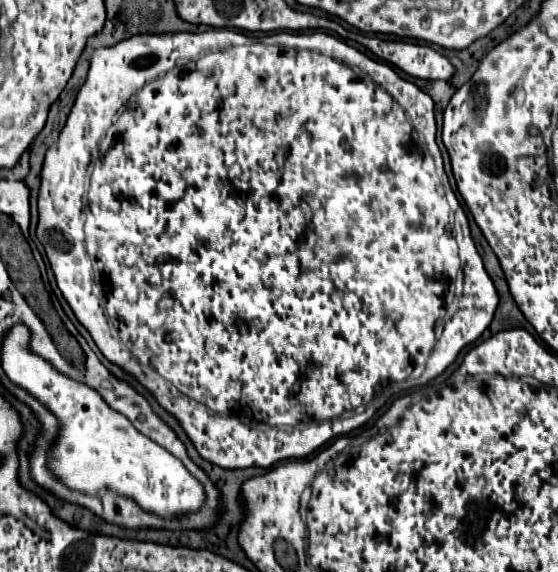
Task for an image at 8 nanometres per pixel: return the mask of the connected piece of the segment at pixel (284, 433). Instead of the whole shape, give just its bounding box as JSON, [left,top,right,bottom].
[36,28,498,470]

